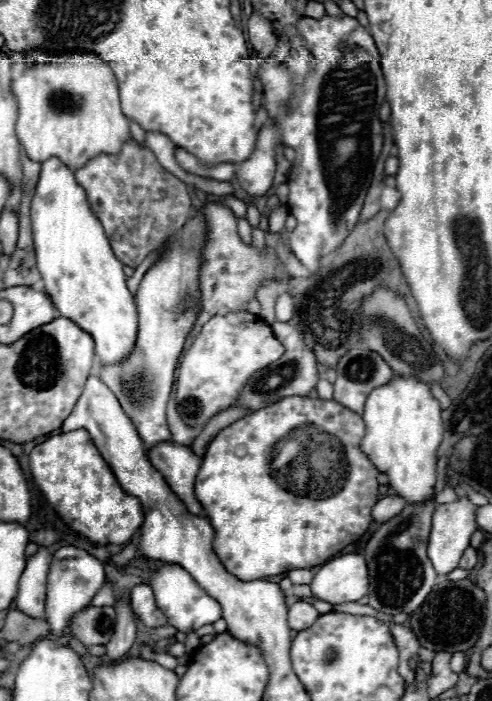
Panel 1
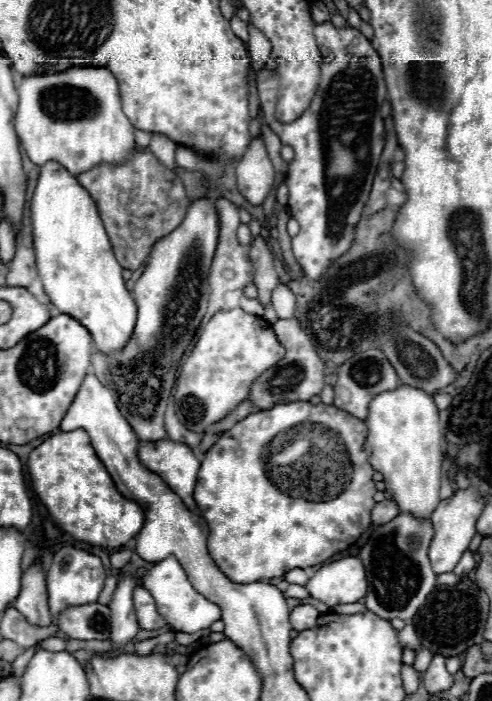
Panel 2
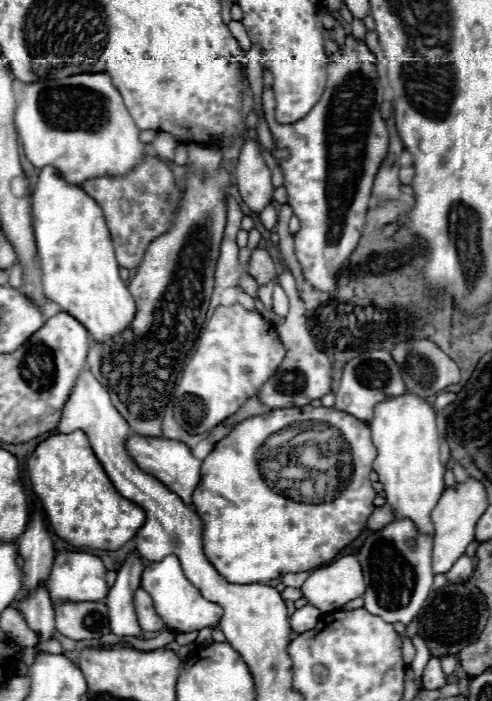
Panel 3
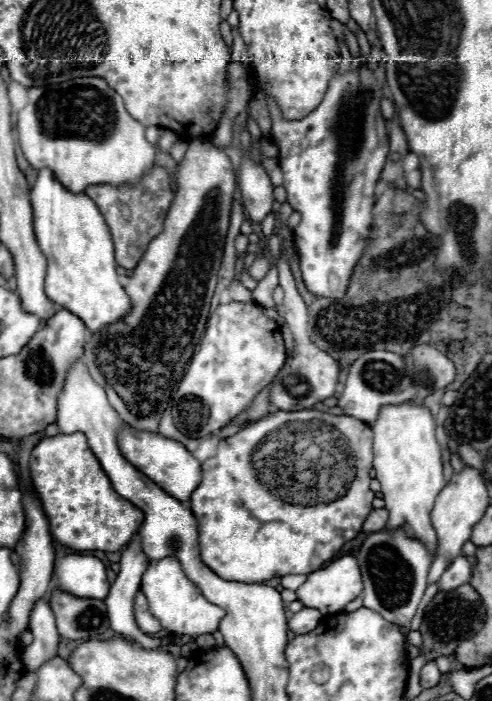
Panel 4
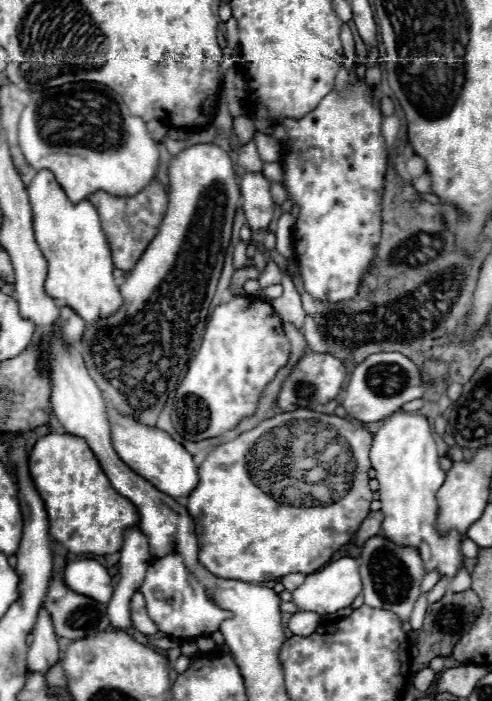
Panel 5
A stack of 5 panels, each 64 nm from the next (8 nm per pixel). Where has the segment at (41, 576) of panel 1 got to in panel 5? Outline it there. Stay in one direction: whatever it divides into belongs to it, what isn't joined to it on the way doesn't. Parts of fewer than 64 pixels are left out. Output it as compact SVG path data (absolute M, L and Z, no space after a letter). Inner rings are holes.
M44 608L38 614L32 634L34 634L34 642L28 650L28 666L34 672L46 674L52 668L52 664L60 660L60 656L58 656L58 642L52 628L52 620Z

